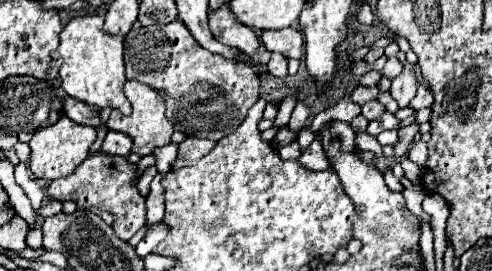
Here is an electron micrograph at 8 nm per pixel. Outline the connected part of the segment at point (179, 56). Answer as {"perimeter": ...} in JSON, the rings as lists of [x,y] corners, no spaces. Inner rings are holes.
{"perimeter":[[[178,18],[152,34],[146,34],[146,28],[130,32],[126,36],[124,62],[126,78],[166,90],[166,116],[174,124],[174,130],[186,136],[224,138],[224,134],[240,126],[248,108],[260,96],[258,74],[248,64],[224,60],[218,54],[206,52]]]}

